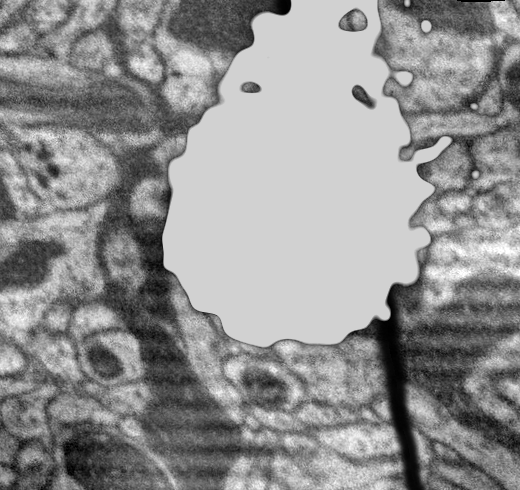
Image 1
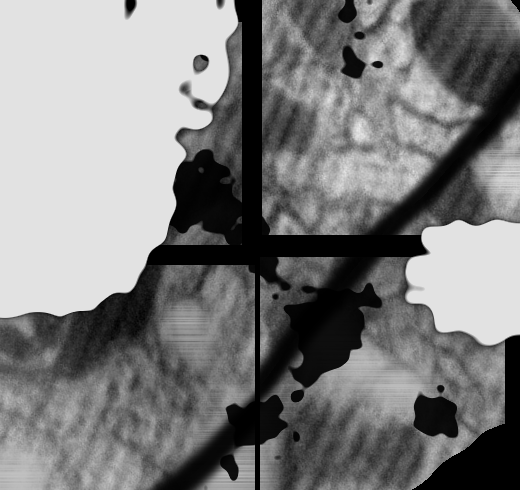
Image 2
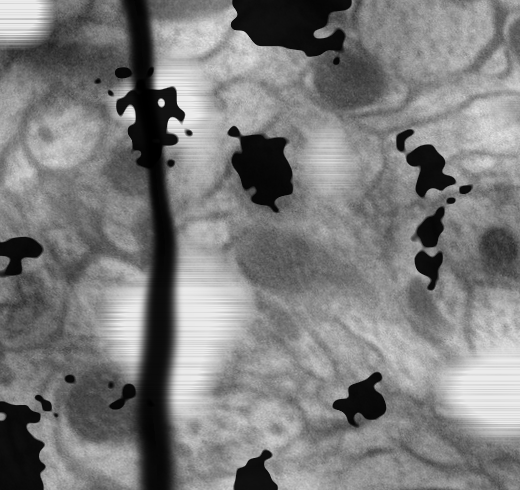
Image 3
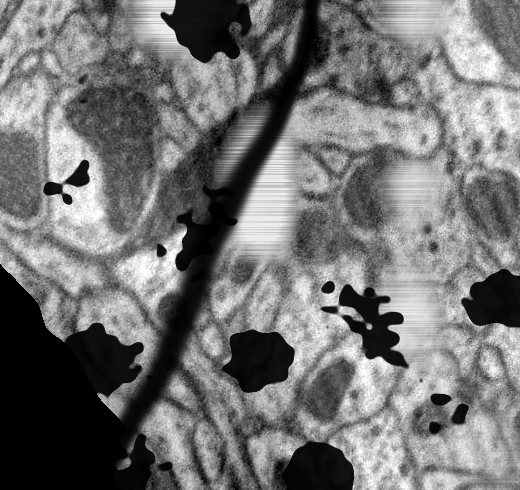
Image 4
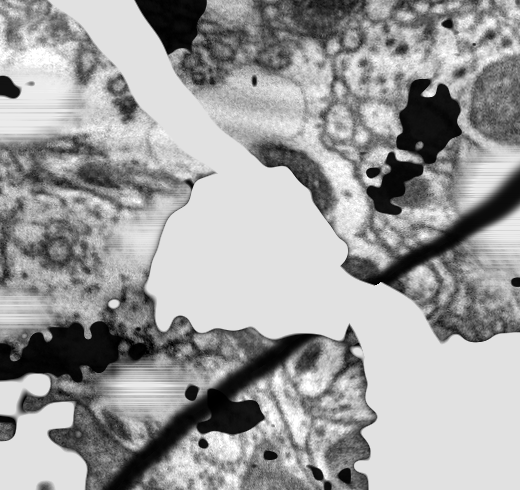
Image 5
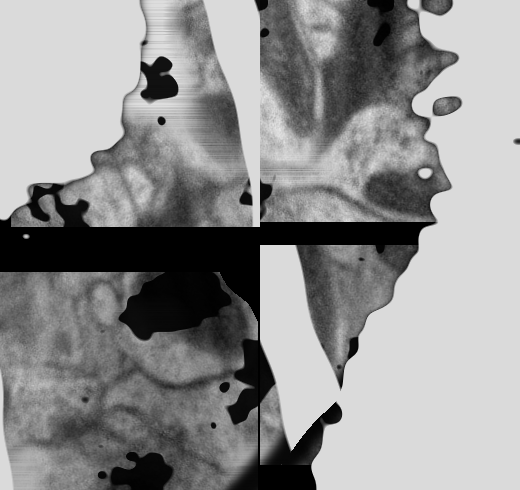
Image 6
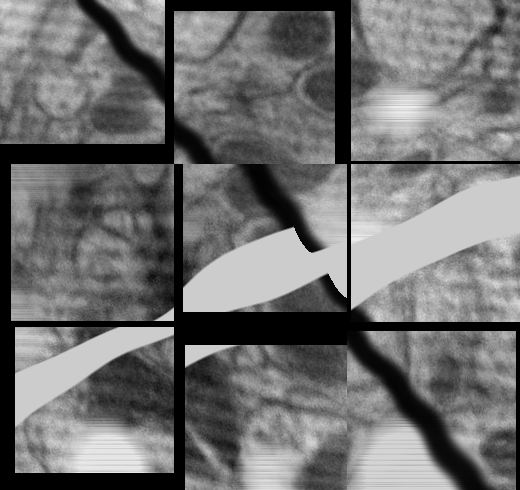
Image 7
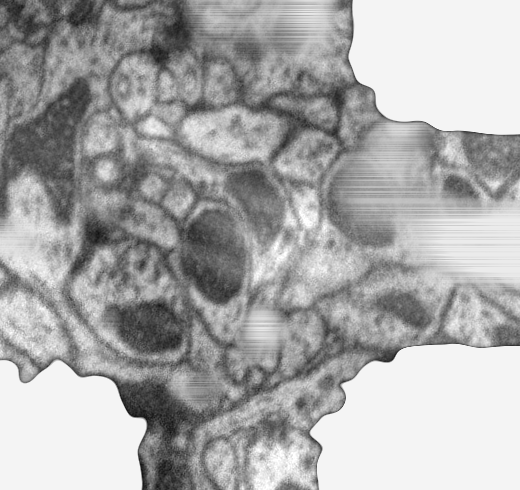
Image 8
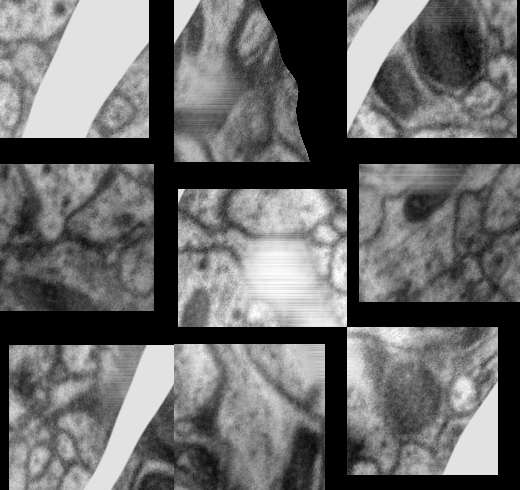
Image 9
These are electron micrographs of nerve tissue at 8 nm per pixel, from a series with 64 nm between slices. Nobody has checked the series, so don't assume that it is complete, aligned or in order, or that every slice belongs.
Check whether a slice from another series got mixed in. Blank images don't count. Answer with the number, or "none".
5

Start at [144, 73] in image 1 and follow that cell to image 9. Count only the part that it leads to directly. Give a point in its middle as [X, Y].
[8, 104]

